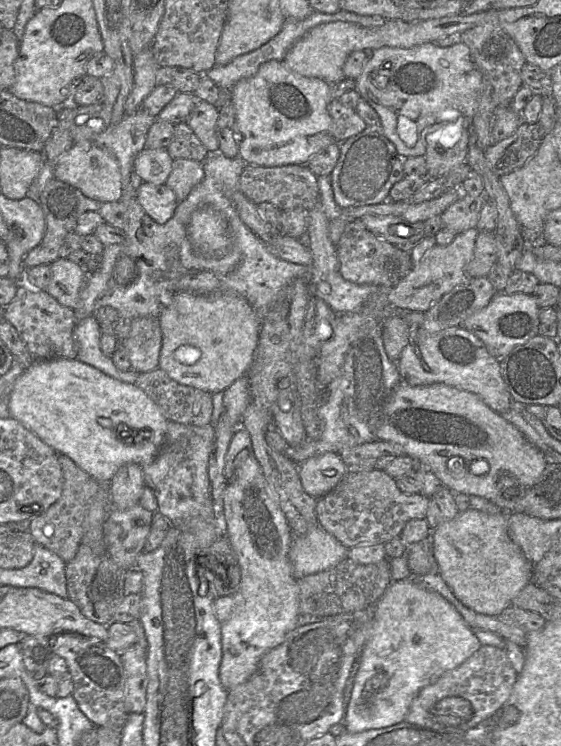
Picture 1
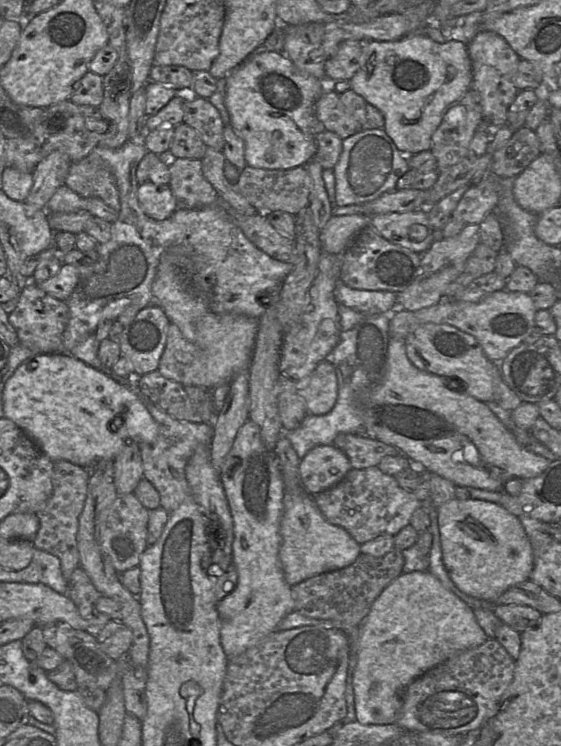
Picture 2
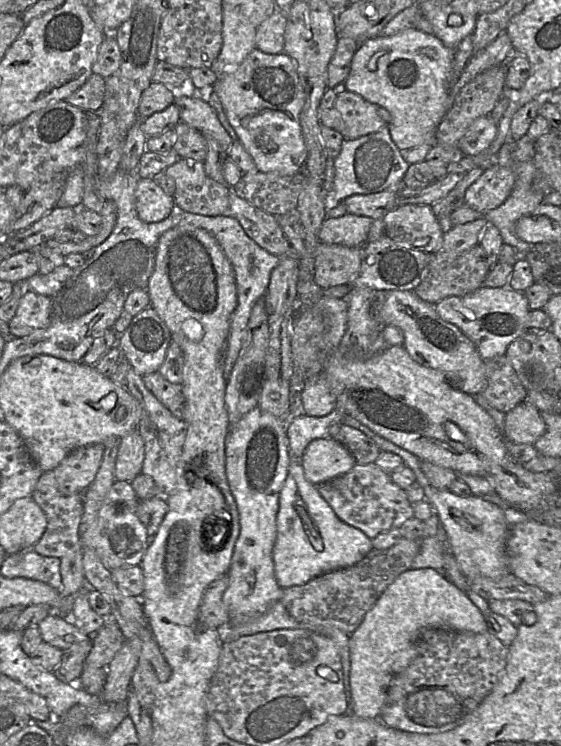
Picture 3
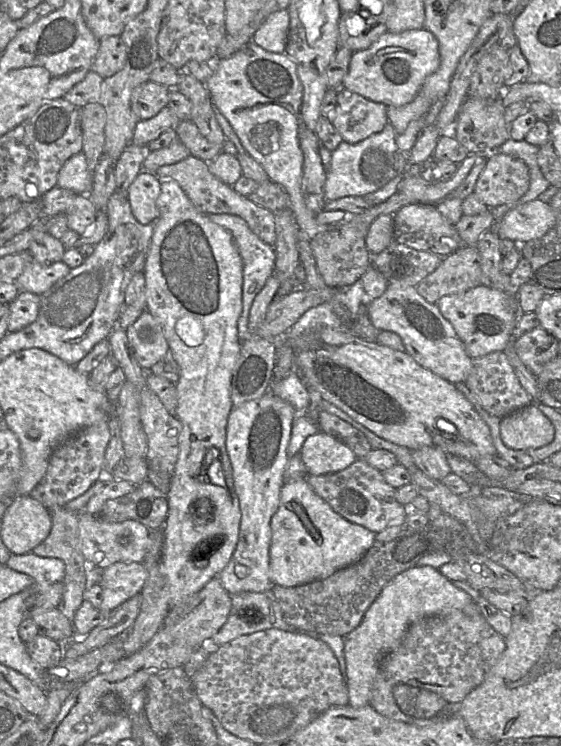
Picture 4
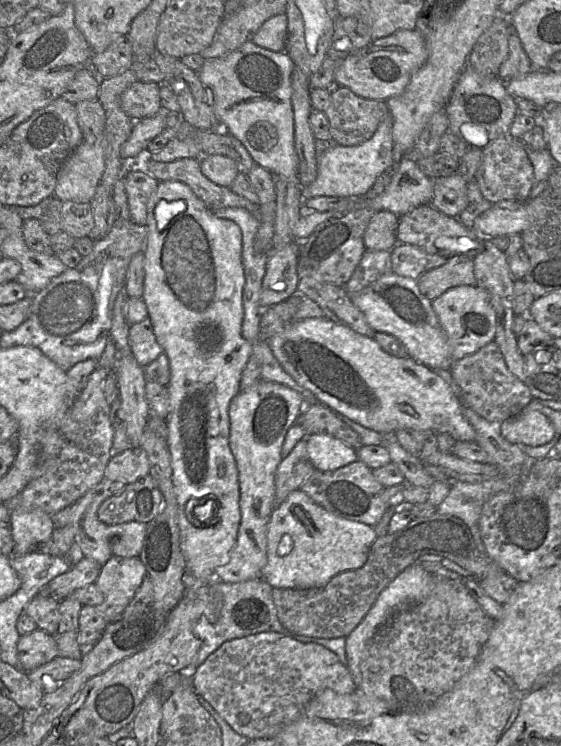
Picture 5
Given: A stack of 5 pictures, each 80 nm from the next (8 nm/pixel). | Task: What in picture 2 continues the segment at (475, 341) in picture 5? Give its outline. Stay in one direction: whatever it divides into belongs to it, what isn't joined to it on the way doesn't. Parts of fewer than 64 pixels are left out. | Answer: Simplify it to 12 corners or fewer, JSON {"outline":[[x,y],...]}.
{"outline":[[528,293],[443,300],[390,316],[404,339],[422,324],[472,335],[499,363],[532,335]]}

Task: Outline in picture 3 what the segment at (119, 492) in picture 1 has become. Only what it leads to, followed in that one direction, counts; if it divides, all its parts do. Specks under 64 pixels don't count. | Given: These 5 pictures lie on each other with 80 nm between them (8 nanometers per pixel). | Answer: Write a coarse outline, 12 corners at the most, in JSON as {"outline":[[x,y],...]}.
{"outline":[[138,430],[121,439],[115,478],[142,474],[145,445]]}

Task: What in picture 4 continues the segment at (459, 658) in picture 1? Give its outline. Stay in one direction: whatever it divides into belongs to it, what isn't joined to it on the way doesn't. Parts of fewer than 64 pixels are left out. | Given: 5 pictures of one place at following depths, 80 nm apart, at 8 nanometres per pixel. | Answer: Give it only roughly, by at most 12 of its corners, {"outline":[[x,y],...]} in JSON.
{"outline":[[439,569],[395,576],[344,637],[349,705],[413,623],[472,601]]}

